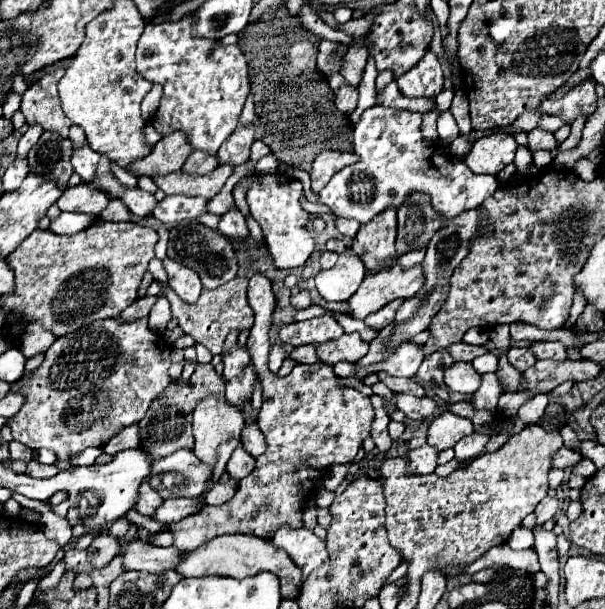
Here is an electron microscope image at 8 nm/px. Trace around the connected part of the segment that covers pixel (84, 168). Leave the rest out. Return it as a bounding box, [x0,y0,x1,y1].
[71,142,99,182]

